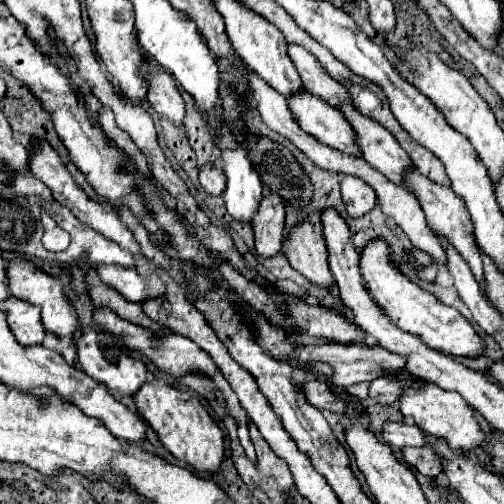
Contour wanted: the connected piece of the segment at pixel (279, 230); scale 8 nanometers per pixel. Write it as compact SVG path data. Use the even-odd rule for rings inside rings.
M263 188L263 198L259 202L257 214L253 216L255 248L261 256L275 256L281 250L285 228L285 206L281 196L267 192Z

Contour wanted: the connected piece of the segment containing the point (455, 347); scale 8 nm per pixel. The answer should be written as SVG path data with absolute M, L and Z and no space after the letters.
M371 244L367 252L361 252L359 262L361 276L365 278L373 300L385 310L391 320L395 320L401 330L419 336L429 348L439 350L447 356L477 358L485 352L485 342L477 336L467 318L463 318L455 308L441 304L433 294L421 290L407 276L395 270L393 264L387 262L387 244Z

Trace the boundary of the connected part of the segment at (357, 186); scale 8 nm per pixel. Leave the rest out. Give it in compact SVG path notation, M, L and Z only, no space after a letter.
M343 176L341 194L349 216L363 216L377 204L375 190L357 176Z

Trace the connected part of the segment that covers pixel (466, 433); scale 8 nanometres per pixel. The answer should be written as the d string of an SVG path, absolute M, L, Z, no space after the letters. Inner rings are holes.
M423 382L421 390L411 388L411 392L403 392L399 400L399 410L405 416L407 424L423 428L429 436L443 438L449 444L449 448L461 450L463 454L475 452L485 442L485 432L481 430L471 406L457 392L441 390L431 382Z

